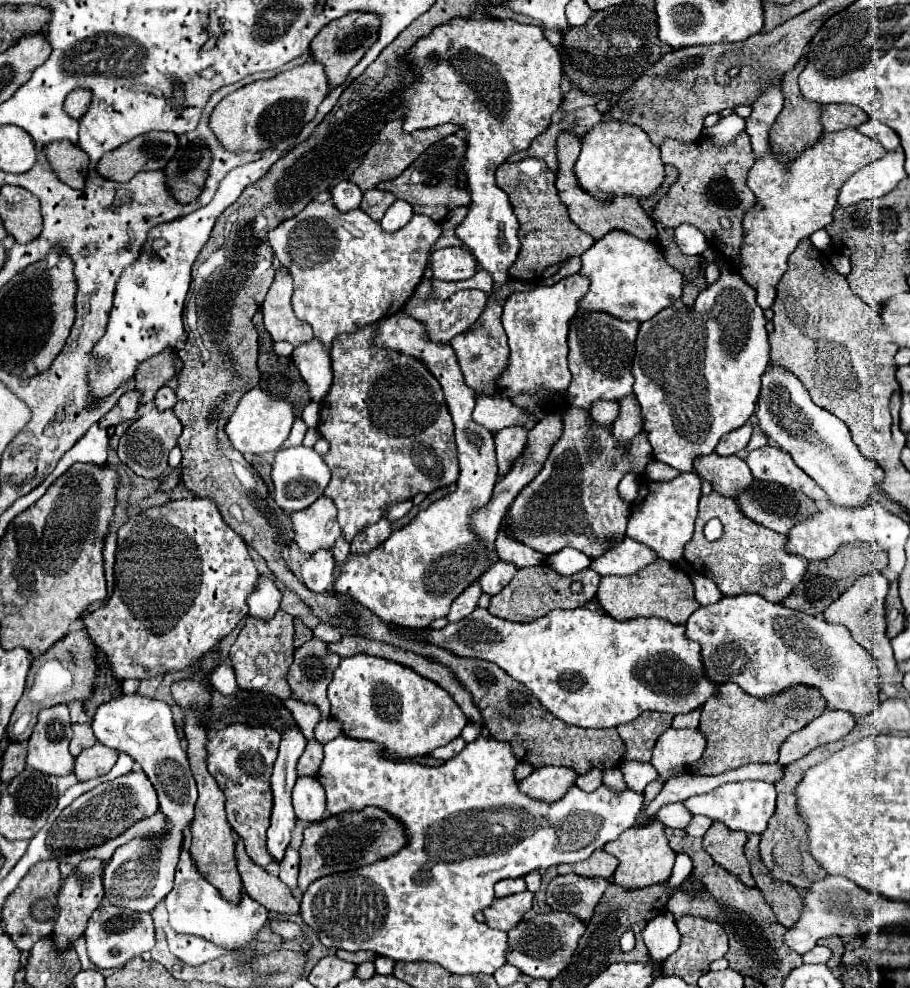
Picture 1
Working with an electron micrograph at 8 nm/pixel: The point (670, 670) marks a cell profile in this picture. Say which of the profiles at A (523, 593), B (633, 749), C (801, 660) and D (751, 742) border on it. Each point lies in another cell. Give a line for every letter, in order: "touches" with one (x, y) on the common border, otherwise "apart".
A: touches (531, 620)
B: touches (645, 711)
C: touches (701, 655)
D: touches (711, 697)

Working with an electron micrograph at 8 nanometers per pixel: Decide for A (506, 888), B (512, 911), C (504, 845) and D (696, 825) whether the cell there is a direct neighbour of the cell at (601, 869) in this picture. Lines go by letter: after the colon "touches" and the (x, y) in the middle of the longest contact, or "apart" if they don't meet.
A: apart
B: apart
C: touches (581, 860)
D: apart

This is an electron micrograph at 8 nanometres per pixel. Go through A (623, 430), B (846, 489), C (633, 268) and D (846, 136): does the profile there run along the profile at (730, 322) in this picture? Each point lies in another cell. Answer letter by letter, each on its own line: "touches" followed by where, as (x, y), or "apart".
A: touches (640, 410)
B: touches (759, 387)
C: touches (657, 313)
D: touches (750, 286)

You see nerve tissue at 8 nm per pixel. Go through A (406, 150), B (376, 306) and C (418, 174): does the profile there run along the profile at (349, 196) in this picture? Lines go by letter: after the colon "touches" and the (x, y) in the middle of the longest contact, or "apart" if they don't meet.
A: touches (356, 185)
B: touches (340, 210)
C: apart

